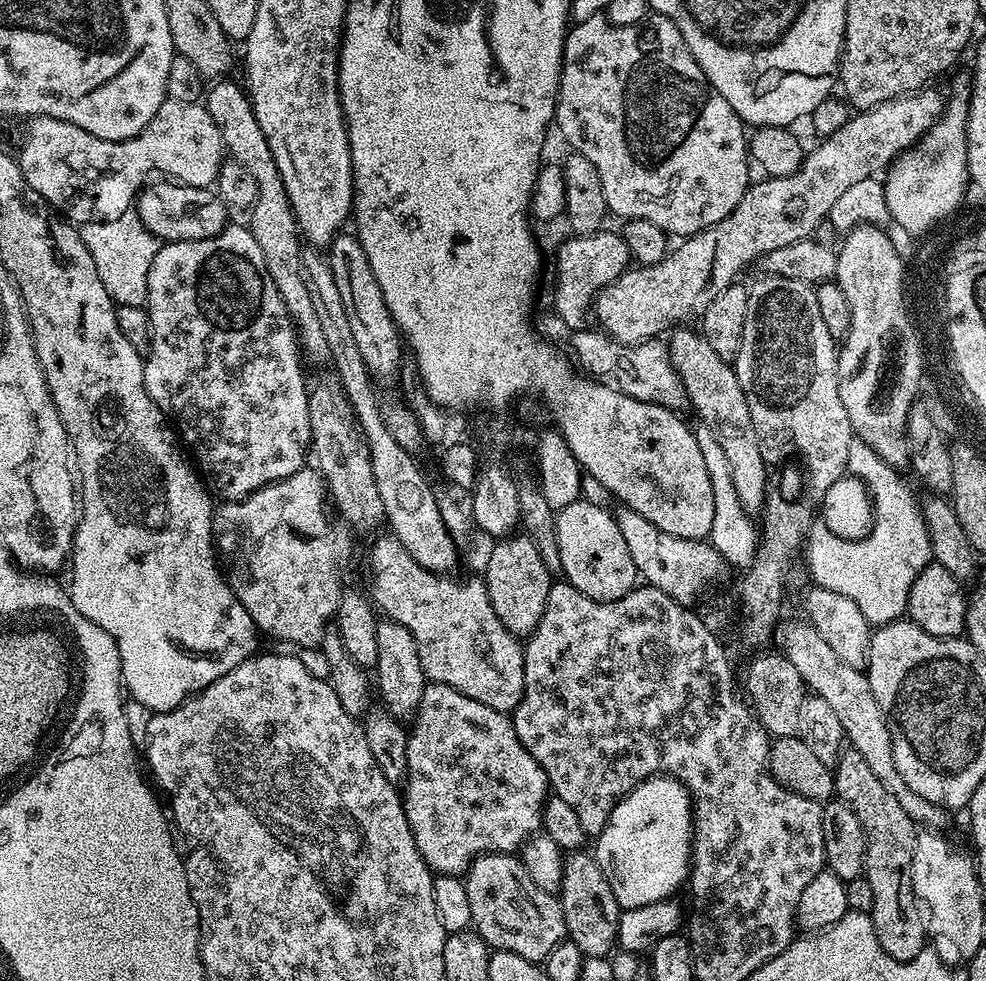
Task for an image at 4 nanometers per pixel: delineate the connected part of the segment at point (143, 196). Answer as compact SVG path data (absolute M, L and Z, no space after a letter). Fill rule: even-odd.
M179 182L164 183L168 184L149 183L134 201L134 210L140 215L140 221L161 242L214 238L214 234L221 232L229 223L229 209L211 187L191 188Z

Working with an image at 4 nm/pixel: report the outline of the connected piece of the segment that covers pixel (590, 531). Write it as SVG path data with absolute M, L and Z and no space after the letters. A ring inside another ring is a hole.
M578 498L570 506L557 511L556 538L563 579L591 600L617 600L625 596L627 592L631 592L637 583L638 573L634 566L634 558L630 558L630 550L626 550L622 530L618 530L616 517L609 509L587 504L583 499Z

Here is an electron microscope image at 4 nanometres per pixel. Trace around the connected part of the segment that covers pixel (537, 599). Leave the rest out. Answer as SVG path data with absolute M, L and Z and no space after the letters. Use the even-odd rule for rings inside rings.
M509 534L497 539L484 564L482 579L490 606L494 606L494 614L498 614L498 622L506 626L517 638L527 638L538 626L542 614L546 610L546 598L554 583L554 574L542 562L542 554L538 554L538 546L530 542L523 534Z

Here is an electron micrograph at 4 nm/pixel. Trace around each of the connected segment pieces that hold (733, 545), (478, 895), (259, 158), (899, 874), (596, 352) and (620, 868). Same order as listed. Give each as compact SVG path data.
M703 422L697 423L694 428L698 450L702 450L702 462L706 462L706 470L710 474L710 490L714 490L714 522L710 526L707 539L725 560L727 565L732 564L739 570L747 569L756 556L758 543L758 526L752 522L753 517L738 502L738 494L734 491L734 478L730 474L730 464L726 462L726 454L722 446L714 438L710 426Z
M485 852L473 860L462 879L466 898L470 898L471 927L497 952L518 954L530 962L547 961L550 950L566 939L566 918L559 899L542 890L530 874L526 874L519 855L506 852Z
M220 78L215 81L216 84L207 89L206 95L202 101L208 113L214 118L214 126L218 126L218 134L222 134L222 142L227 155L231 159L238 161L242 166L246 166L246 171L258 182L258 198L252 204L250 215L252 217L246 220L246 226L254 234L254 242L262 249L262 258L266 261L266 270L270 278L274 281L274 286L278 290L278 298L286 306L288 316L292 319L292 327L296 329L296 338L298 347L302 353L303 359L312 364L325 364L330 361L330 349L326 346L325 335L322 334L321 323L318 322L317 313L314 310L313 303L310 302L310 293L306 288L306 278L304 277L302 253L302 237L296 226L296 219L292 213L292 207L286 194L286 186L282 182L282 174L278 174L278 166L274 162L274 154L270 150L270 142L266 142L266 134L262 134L262 126L258 126L258 118L254 118L252 101L243 87L240 88L229 78Z
M844 750L840 753L839 760L834 765L834 792L839 799L846 801L858 814L858 818L864 827L864 837L868 845L864 855L864 874L863 879L867 880L872 891L872 907L870 915L874 922L874 934L878 934L878 942L886 954L895 960L909 960L914 958L926 947L926 933L922 918L918 918L918 906L914 898L914 890L910 882L910 862L912 861L912 851L916 841L917 825L902 810L902 805L898 803L898 798L874 778L874 773L870 771L870 766L862 759L862 754L851 750Z
M603 330L595 331L576 332L572 336L571 355L581 373L587 374L593 380L611 381L622 394L632 396L635 400L645 400L673 410L680 410L680 407L688 404L688 396L684 392L680 376L676 373L676 367L672 364L667 343L653 338L643 340L641 344L623 344L613 340Z
M667 774L643 780L616 803L606 826L595 837L594 855L621 909L675 897L680 883L689 879L693 807L688 789Z

